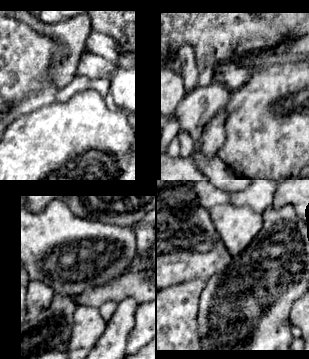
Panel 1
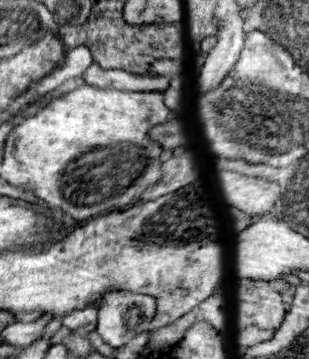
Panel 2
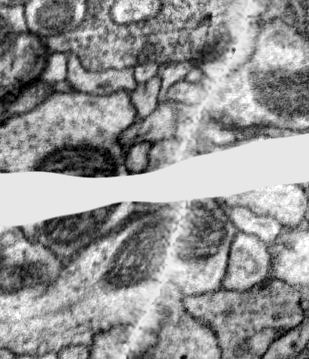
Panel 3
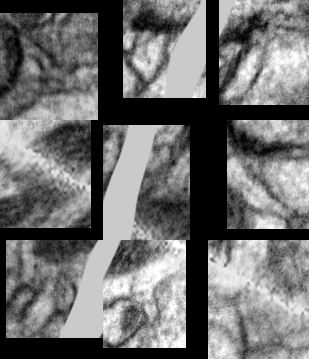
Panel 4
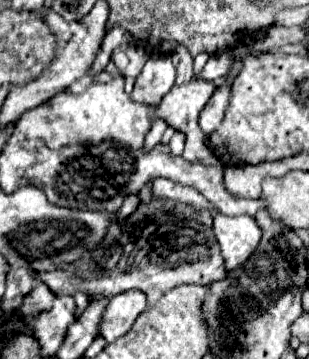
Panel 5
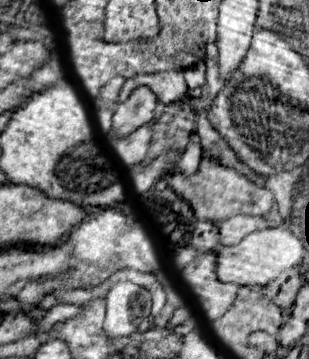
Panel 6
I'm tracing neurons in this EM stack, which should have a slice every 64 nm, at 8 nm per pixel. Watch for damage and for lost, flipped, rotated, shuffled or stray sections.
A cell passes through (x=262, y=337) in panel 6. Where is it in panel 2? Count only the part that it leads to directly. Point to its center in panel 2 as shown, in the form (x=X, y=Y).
(x=254, y=336)

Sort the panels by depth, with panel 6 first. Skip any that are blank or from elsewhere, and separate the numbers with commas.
6, 2, 3, 4, 5, 1

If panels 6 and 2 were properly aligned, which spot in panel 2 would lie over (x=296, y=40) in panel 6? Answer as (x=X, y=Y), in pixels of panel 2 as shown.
(x=289, y=36)

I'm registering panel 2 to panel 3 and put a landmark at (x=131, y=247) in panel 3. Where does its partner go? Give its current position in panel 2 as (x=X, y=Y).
(x=151, y=220)

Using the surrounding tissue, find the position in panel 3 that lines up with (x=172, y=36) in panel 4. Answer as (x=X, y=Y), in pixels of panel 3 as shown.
(x=174, y=70)

